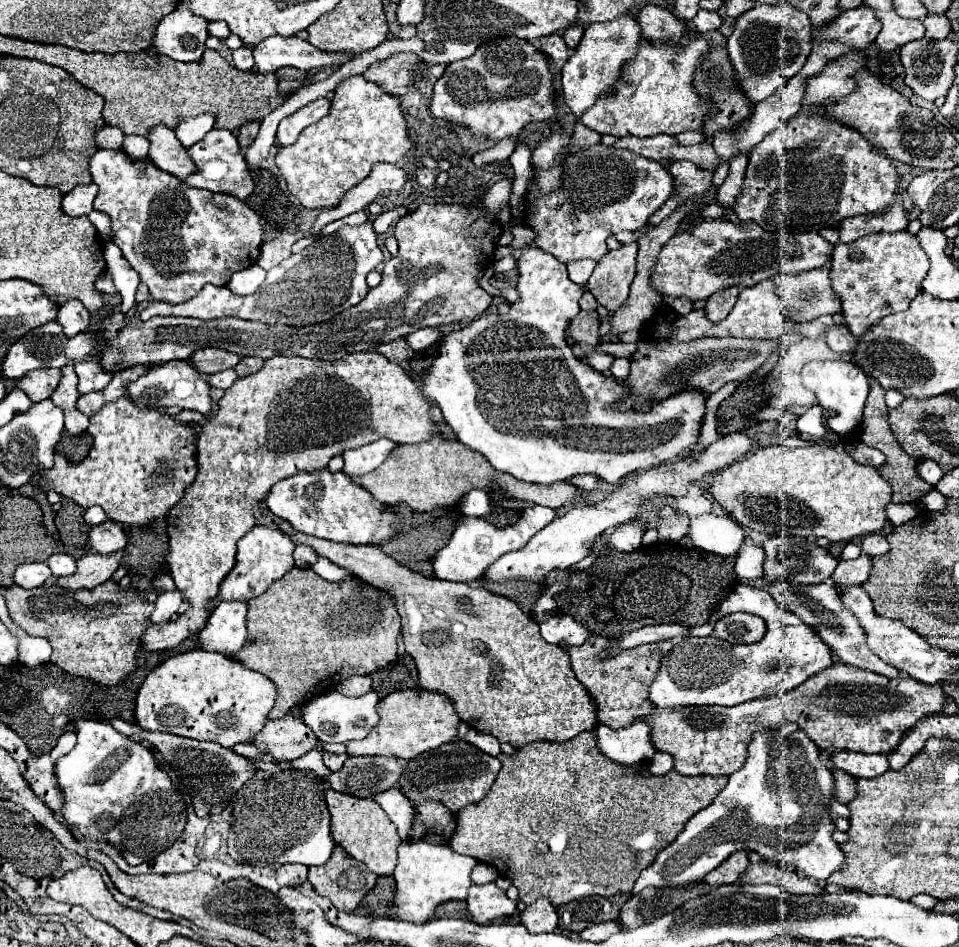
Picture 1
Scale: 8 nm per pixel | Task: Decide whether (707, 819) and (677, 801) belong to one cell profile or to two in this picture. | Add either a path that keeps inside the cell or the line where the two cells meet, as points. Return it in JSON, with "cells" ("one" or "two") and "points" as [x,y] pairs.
{"cells":"two","points":[[657,853],[675,841],[677,835],[683,831],[689,819],[695,813],[702,811],[713,802],[713,799],[717,797],[727,784],[728,776]]}

